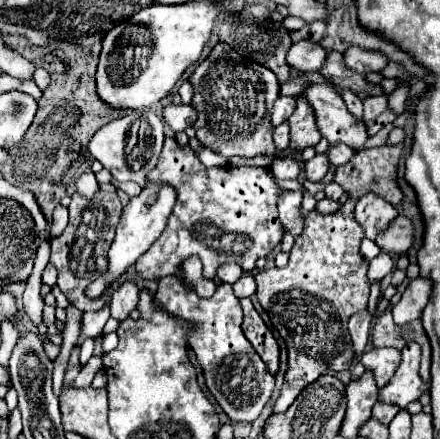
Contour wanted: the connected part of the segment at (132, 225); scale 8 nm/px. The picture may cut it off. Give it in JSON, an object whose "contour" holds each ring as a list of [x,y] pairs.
{"contour":[[[146,183],[144,189],[142,189],[142,193],[130,199],[130,203],[122,211],[114,243],[112,243],[112,247],[108,251],[108,263],[110,263],[108,275],[106,277],[98,277],[96,281],[90,283],[90,287],[86,289],[88,297],[100,297],[106,291],[106,287],[118,275],[122,275],[132,263],[136,263],[136,259],[144,251],[148,251],[148,247],[152,245],[152,241],[158,239],[160,233],[164,231],[164,227],[168,223],[168,215],[172,215],[172,207],[174,205],[176,205],[176,189],[172,185],[168,185],[168,183]]]}

